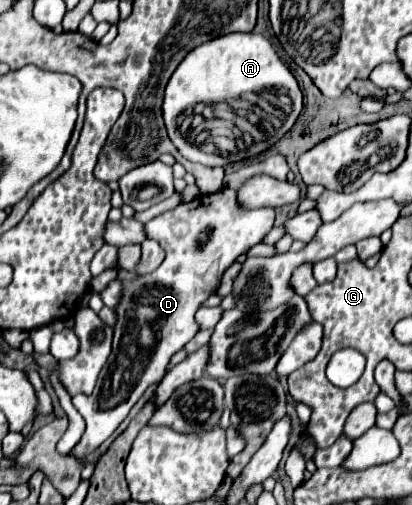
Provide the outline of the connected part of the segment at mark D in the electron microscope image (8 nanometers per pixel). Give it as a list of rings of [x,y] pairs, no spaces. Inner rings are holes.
[[[232,188],[198,196],[192,202],[166,210],[144,224],[144,234],[166,250],[166,258],[154,272],[142,274],[132,282],[122,282],[120,302],[114,308],[116,326],[108,364],[100,372],[98,384],[90,396],[78,394],[72,398],[74,408],[86,420],[86,432],[74,446],[74,456],[96,450],[128,416],[144,390],[166,374],[172,354],[184,348],[198,334],[200,326],[194,314],[204,300],[216,292],[224,270],[254,244],[260,244],[272,230],[272,224],[272,208],[236,210]],[[142,310],[146,310],[146,316]]]

